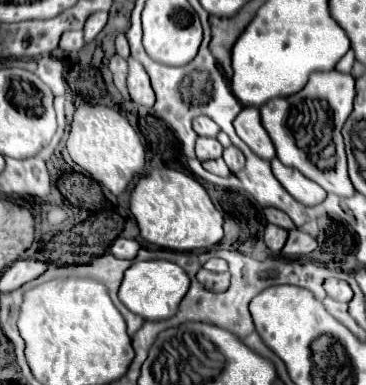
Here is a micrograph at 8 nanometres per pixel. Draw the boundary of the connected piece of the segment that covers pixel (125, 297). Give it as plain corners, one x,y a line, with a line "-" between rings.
168,260
134,262
124,274
118,298
130,312
142,316
144,320
156,322
156,320
168,320
178,312
178,304
186,296
188,288
190,288
188,274
174,262

